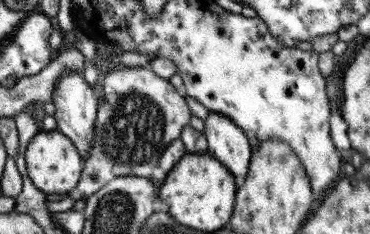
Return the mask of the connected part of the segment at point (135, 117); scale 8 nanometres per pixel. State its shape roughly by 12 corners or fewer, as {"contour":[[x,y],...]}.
{"contour":[[149,67],[101,79],[76,197],[149,178],[189,126],[184,97]]}

